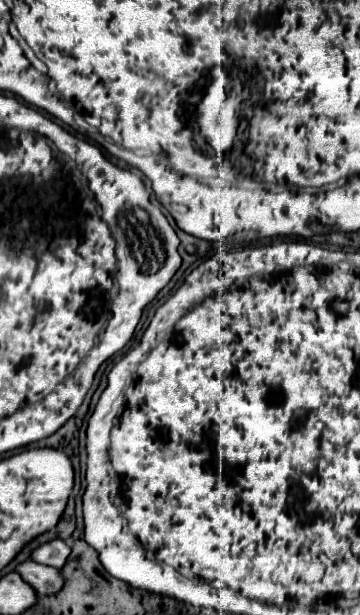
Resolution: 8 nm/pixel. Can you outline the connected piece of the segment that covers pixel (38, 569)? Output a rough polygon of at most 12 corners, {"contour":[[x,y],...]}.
{"contour":[[26,560],[18,574],[38,594],[56,594],[64,586],[60,570]]}

